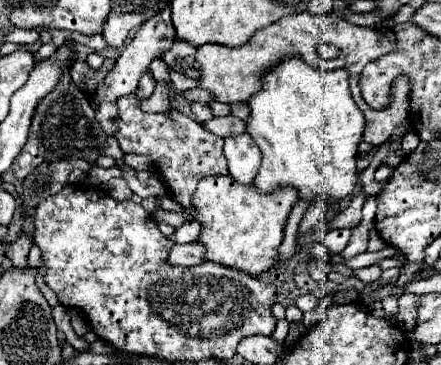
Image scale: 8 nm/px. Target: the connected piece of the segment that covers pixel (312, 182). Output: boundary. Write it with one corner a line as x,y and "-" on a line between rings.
298,58
284,60
276,68
270,70
262,78
264,90
250,98
250,120
246,122
248,134
254,138
258,148
262,150
262,166
254,180
254,186
260,192
274,192
278,188
290,186
298,190
298,198
314,204
320,196
328,200
328,206
342,202
348,194
354,192
358,182
356,172
356,156
358,144
364,134
364,114
354,104
350,90
348,90
348,74
344,70
334,70
330,74
322,74

